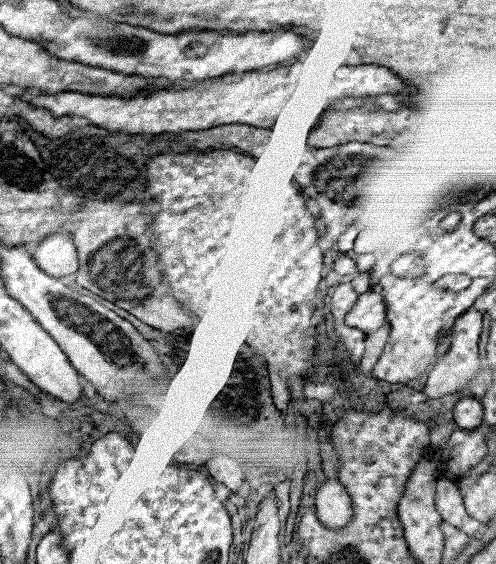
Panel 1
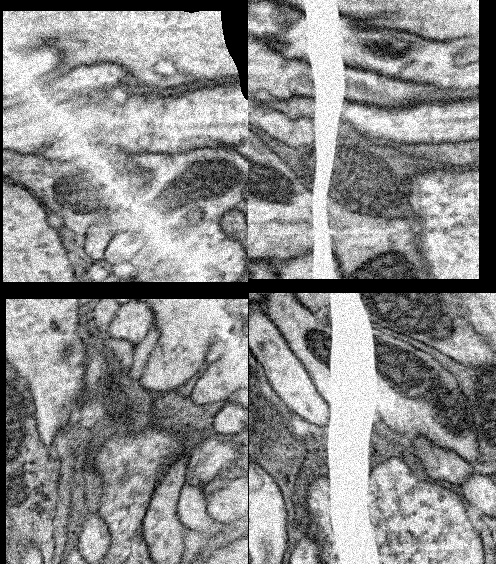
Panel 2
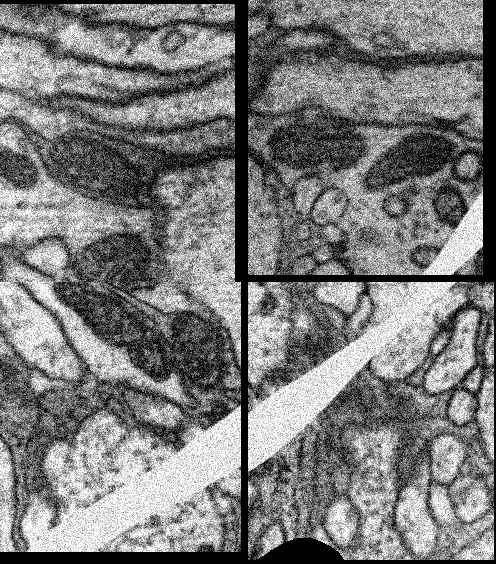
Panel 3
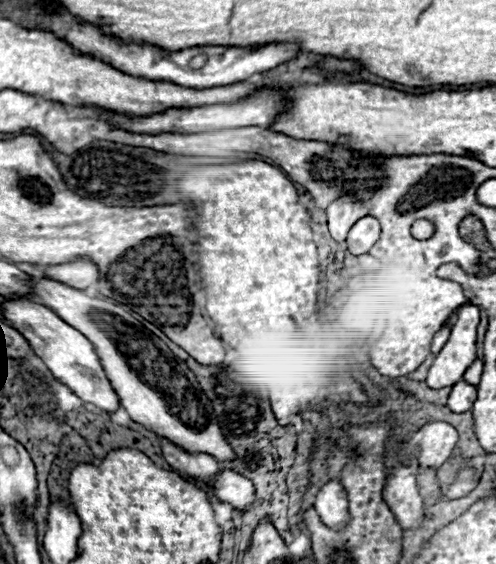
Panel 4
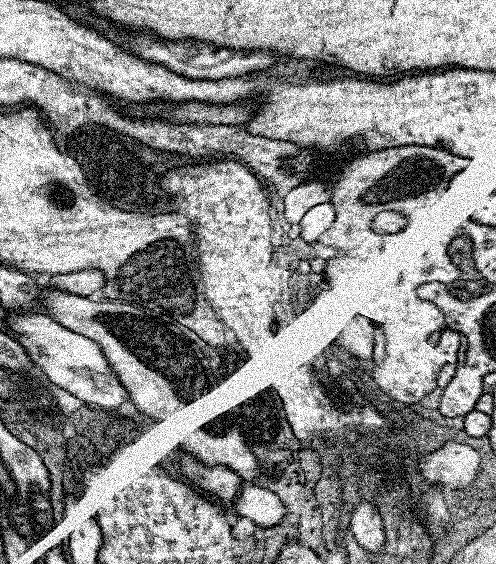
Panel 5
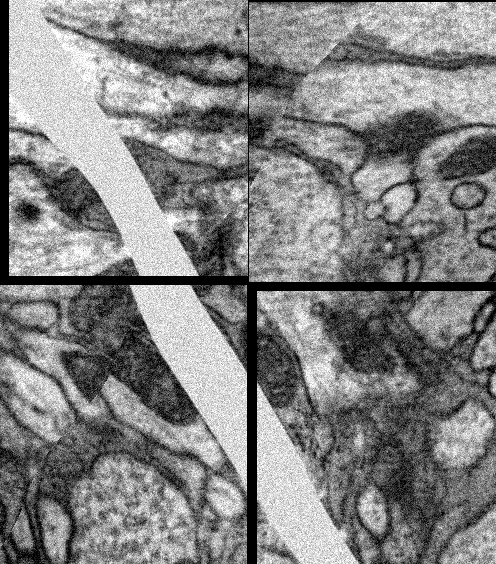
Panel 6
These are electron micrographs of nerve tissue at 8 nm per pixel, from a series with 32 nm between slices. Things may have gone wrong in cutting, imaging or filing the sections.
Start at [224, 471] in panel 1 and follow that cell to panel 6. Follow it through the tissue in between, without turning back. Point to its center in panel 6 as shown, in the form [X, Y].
[224, 496]

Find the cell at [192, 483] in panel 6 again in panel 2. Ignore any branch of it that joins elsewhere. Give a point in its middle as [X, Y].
[440, 465]

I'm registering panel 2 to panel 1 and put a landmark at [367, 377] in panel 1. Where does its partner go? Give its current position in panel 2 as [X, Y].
[134, 389]

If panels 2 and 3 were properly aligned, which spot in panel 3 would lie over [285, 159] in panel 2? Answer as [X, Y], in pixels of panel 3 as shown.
[36, 149]

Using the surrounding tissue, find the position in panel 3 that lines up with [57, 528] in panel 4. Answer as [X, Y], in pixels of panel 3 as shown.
[34, 510]

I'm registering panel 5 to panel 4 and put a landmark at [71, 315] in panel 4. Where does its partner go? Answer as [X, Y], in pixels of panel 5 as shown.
[70, 320]

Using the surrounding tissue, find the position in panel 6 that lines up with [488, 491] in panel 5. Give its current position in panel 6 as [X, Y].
[491, 469]

